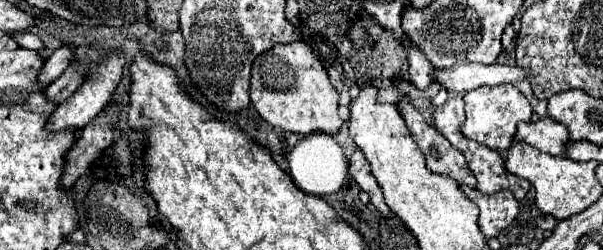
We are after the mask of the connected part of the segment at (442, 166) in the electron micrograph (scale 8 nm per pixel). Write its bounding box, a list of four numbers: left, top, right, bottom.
[397,97,475,187]

